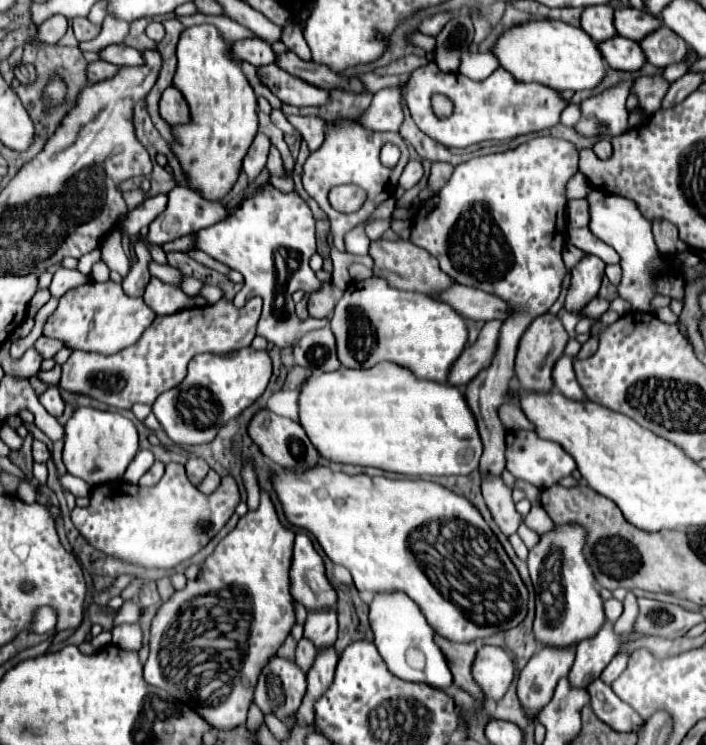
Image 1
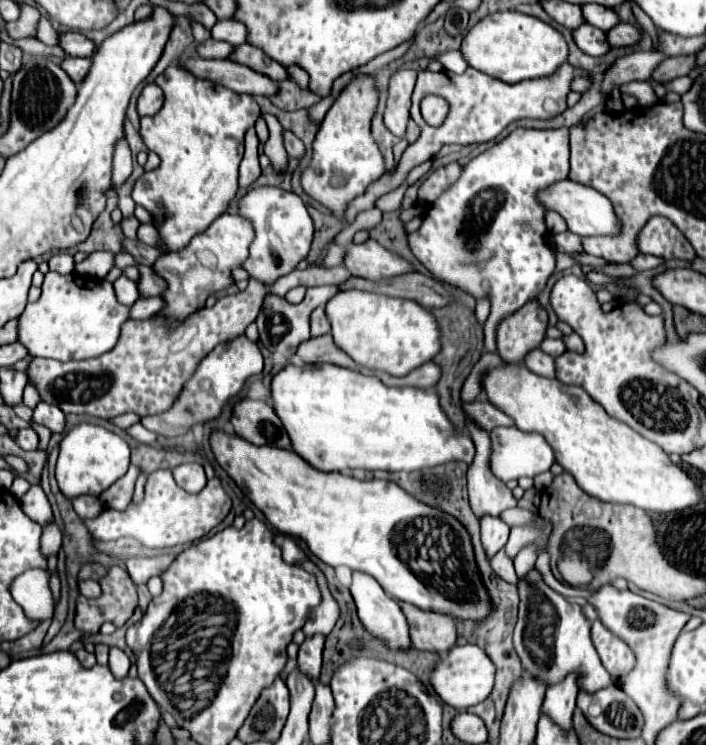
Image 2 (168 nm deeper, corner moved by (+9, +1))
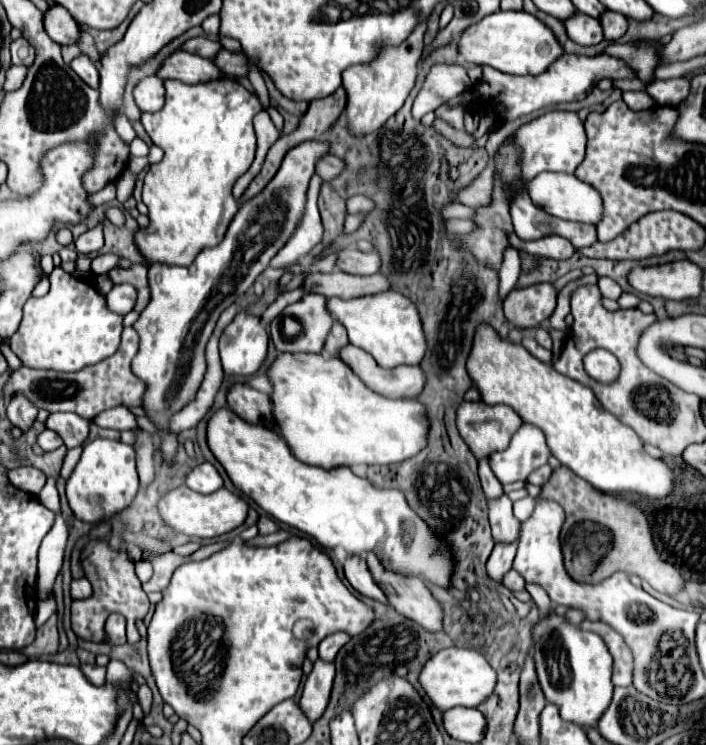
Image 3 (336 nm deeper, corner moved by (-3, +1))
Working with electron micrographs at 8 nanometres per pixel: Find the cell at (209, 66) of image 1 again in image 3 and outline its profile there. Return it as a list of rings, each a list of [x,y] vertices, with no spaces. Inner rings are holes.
[[[221,79],[189,85],[180,81],[164,81],[166,103],[156,113],[142,113],[142,125],[150,135],[152,143],[164,149],[164,159],[148,169],[142,189],[142,201],[150,205],[150,223],[146,229],[134,233],[134,243],[140,255],[148,263],[164,265],[190,265],[204,247],[214,247],[224,239],[224,233],[236,215],[238,201],[232,197],[234,181],[248,171],[254,151],[256,137],[252,119],[262,109],[258,97],[246,91],[233,79]]]

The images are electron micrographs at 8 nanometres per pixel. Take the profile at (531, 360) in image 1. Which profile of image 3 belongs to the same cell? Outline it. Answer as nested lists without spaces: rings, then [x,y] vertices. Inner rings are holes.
[[[552,283],[512,289],[504,299],[504,313],[512,325],[534,329],[556,309],[556,295]]]

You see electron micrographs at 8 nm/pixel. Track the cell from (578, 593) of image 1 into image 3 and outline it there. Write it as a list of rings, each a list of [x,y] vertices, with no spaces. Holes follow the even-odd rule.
[[[552,613],[540,619],[532,629],[534,661],[538,679],[548,703],[556,705],[560,717],[582,729],[590,729],[598,723],[612,701],[612,655],[596,633],[578,629],[566,623],[564,617]]]

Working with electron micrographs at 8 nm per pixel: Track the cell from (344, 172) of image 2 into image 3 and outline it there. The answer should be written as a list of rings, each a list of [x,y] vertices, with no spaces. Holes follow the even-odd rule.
[[[428,19],[420,21],[410,33],[410,37],[400,47],[386,45],[376,53],[376,57],[370,63],[352,65],[342,73],[342,85],[348,93],[346,115],[348,115],[350,131],[354,135],[372,133],[380,129],[380,125],[384,125],[384,121],[392,117],[404,105],[408,93],[412,91],[416,83],[416,69],[418,69],[418,61],[424,49],[422,39],[426,33],[426,23]]]

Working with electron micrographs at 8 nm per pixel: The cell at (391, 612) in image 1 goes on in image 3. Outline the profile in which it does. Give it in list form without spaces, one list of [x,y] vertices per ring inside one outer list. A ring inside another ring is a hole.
[[[358,555],[346,557],[346,561],[344,561],[344,575],[346,575],[346,579],[350,581],[350,585],[352,585],[358,593],[362,593],[362,595],[366,595],[366,597],[372,597],[372,599],[376,599],[376,601],[388,603],[388,599],[384,597],[384,593],[378,589],[376,581],[372,579],[370,569],[368,569],[364,557],[358,557]]]

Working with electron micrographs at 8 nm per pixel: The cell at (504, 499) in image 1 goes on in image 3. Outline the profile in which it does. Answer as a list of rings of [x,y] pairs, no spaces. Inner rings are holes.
[[[496,545],[488,559],[488,575],[492,581],[502,583],[504,575],[512,569],[512,561],[516,557],[516,545]]]

